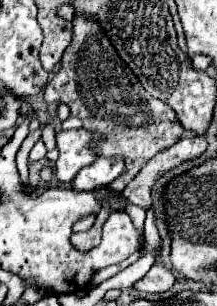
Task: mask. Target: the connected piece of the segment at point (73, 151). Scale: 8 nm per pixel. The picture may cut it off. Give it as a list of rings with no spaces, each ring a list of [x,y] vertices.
[[[85,129],[57,133],[59,159],[55,161],[55,177],[59,183],[69,183],[77,171],[97,159],[91,151],[93,143],[97,143],[97,135],[89,135]]]

